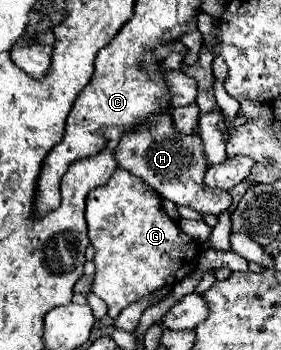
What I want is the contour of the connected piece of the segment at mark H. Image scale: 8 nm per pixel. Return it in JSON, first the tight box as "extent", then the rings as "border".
{"extent":[115,114,231,216],"border":[[[169,114],[153,116],[147,128],[137,128],[131,134],[125,134],[115,148],[115,160],[119,168],[145,180],[161,198],[175,202],[177,206],[189,206],[199,214],[219,216],[231,206],[229,192],[217,192],[203,184],[207,172],[201,138],[193,134],[177,134],[171,124]]]}

